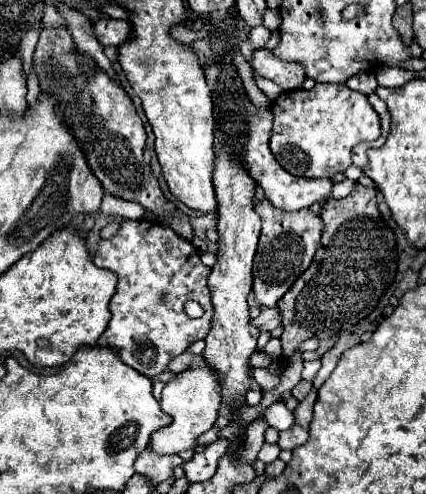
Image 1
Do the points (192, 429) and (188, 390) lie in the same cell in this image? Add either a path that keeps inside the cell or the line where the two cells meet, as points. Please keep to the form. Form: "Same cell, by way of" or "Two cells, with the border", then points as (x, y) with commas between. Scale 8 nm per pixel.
Same cell, by way of (184, 411)

